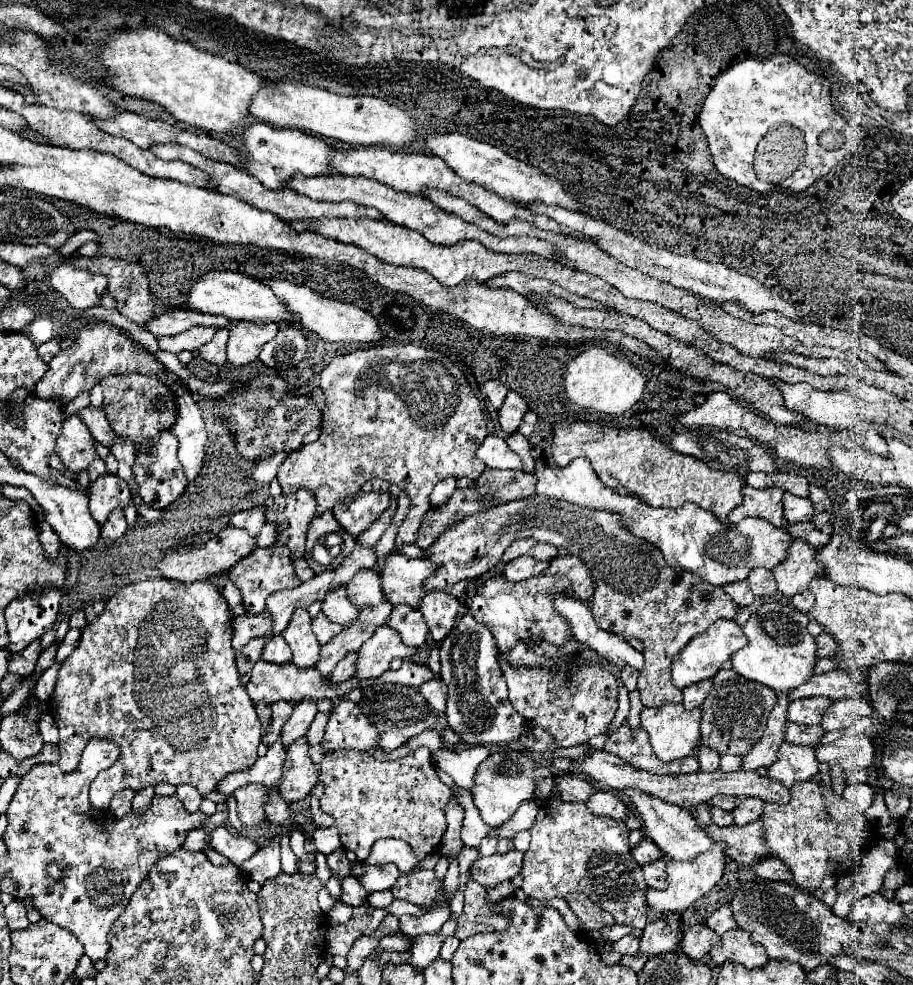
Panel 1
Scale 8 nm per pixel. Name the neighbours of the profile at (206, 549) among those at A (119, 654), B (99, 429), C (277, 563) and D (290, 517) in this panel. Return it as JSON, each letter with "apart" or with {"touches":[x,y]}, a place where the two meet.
{"A":{"touches":[182,581]},"B":"apart","C":{"touches":[241,559]},"D":"apart"}

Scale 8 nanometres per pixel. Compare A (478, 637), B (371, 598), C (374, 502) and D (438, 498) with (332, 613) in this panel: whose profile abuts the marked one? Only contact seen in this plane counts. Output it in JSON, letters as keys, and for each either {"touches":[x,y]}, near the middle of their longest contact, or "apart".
{"A":"apart","B":{"touches":[350,600]},"C":"apart","D":"apart"}

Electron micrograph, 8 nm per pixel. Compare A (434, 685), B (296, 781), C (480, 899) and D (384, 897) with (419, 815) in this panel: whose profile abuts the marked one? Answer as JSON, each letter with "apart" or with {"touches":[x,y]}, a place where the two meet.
{"A":"apart","B":{"touches":[313,764]},"C":"apart","D":"apart"}

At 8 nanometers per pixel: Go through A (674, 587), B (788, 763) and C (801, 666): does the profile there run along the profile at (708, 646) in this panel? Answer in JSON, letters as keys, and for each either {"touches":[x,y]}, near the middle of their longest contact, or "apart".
{"A":{"touches":[686,644]},"B":"apart","C":{"touches":[740,648]}}

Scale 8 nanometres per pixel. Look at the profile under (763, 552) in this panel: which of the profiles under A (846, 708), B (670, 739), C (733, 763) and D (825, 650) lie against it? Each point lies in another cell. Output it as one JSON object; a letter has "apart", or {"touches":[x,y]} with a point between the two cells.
{"A":"apart","B":"apart","C":"apart","D":"apart"}

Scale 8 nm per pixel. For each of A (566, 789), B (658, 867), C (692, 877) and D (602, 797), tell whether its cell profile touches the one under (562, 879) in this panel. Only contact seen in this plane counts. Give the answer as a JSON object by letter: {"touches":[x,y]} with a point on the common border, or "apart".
{"A":{"touches":[569,801]},"B":{"touches":[644,877]},"C":{"touches":[644,898]},"D":{"touches":[601,814]}}

